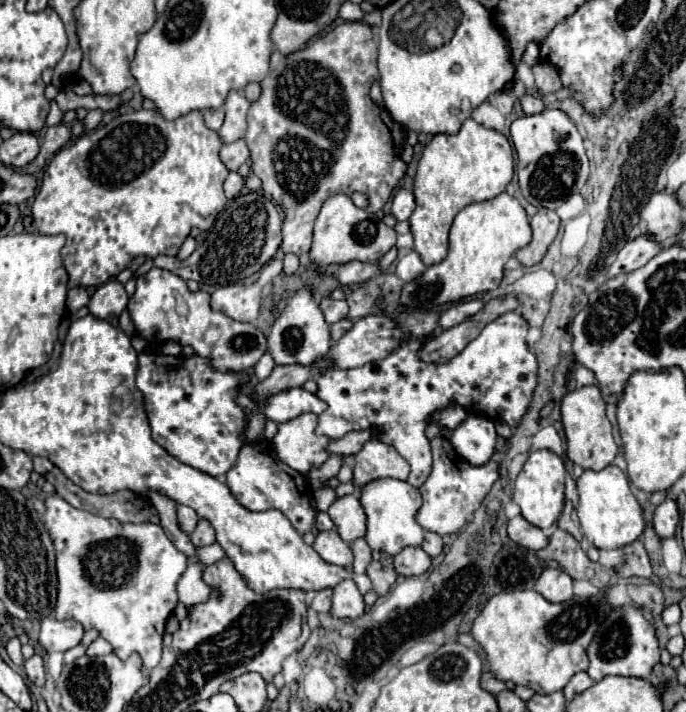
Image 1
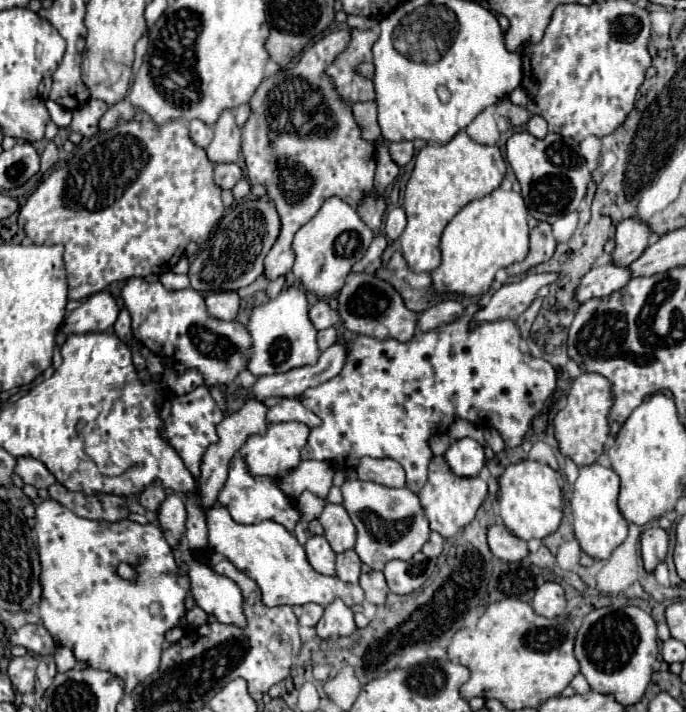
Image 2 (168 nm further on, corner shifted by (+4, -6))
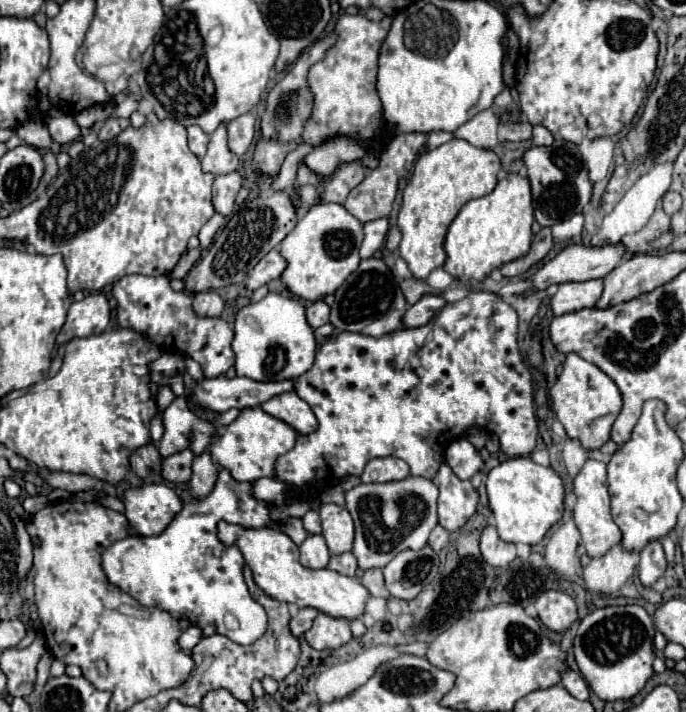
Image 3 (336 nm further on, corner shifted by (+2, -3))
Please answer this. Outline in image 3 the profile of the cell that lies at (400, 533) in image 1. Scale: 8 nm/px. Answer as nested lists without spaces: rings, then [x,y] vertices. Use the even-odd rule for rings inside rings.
[[[409,475],[403,481],[391,481],[391,483],[361,483],[347,491],[347,511],[353,517],[355,523],[355,543],[353,543],[353,555],[357,559],[357,565],[361,569],[373,569],[373,567],[385,567],[397,553],[405,549],[423,549],[427,545],[427,537],[431,529],[437,525],[437,495],[435,483],[425,477],[413,477]]]

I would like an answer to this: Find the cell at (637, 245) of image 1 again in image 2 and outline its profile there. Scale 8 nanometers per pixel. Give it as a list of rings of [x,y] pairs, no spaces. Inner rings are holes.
[[[597,264],[593,266],[581,280],[575,298],[579,302],[585,302],[589,298],[601,298],[601,296],[609,296],[615,290],[621,290],[629,280],[631,280],[631,272],[629,266],[621,268],[615,264]]]

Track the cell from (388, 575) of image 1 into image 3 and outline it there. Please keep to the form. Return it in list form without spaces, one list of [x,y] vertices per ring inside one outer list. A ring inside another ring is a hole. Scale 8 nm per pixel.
[[[369,569],[369,571],[365,571],[365,575],[361,577],[361,583],[369,589],[369,593],[373,597],[385,597],[385,599],[389,599],[389,591],[385,587],[381,569]]]

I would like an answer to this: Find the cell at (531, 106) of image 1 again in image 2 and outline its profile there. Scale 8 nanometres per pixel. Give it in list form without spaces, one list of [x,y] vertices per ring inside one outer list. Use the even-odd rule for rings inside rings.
[[[539,114],[531,116],[531,118],[529,118],[529,122],[527,122],[527,132],[531,132],[531,134],[533,134],[533,136],[537,136],[537,138],[545,138],[545,134],[547,134],[545,118],[543,118],[543,116],[539,116]]]

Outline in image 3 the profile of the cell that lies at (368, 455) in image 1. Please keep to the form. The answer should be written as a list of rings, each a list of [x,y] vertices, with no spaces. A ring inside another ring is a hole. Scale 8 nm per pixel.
[[[397,457],[371,459],[361,475],[363,483],[387,483],[409,477],[409,465]]]

